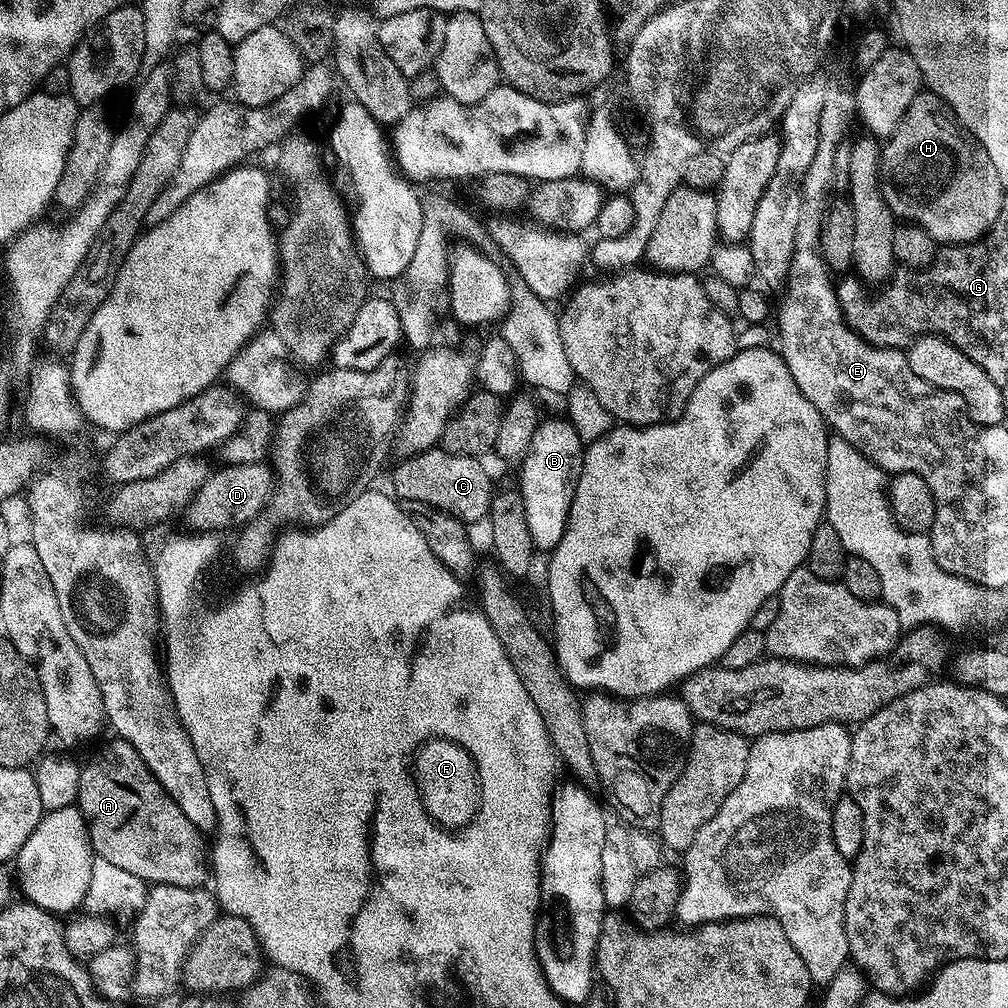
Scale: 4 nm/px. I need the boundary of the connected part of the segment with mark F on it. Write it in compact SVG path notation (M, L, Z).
M440 737L424 741L412 756L412 772L424 809L432 820L448 831L466 824L476 808L475 777L464 752Z

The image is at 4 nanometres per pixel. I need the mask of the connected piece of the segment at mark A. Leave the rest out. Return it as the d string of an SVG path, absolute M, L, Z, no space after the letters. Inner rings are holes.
M112 738L112 741L110 741L109 744L106 745L105 748L102 749L101 752L98 753L97 756L94 757L93 760L89 762L88 765L84 764L83 767L81 767L81 769L80 769L80 794L79 794L78 807L80 809L81 814L84 815L85 822L88 826L89 840L92 843L92 849L95 852L95 855L97 857L99 857L99 859L105 860L106 862L111 862L112 865L118 866L122 870L128 871L130 874L134 874L134 878L138 878L139 880L145 881L149 885L152 885L152 886L157 885L157 884L169 884L170 886L178 886L178 887L186 887L186 888L204 888L205 885L207 885L209 883L209 880L210 880L210 856L209 856L209 853L206 851L206 846L205 846L205 850L204 850L205 837L194 826L194 822L190 822L190 818L186 818L186 814L182 814L182 810L178 810L178 806L174 802L174 798L170 798L170 794L168 793L168 791L166 791L166 789L163 788L158 783L158 781L154 778L154 774L146 766L146 762L138 754L138 750L130 743L129 740L121 740L119 738ZM180 871L184 871L184 872L189 871L188 876L180 877L180 876L175 876L175 874L172 873L172 872L180 872Z

